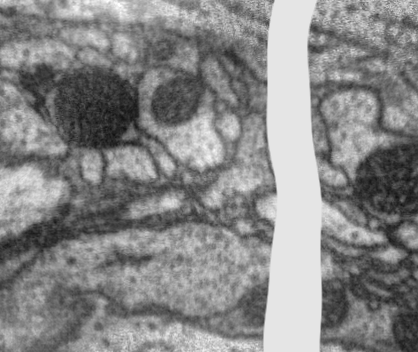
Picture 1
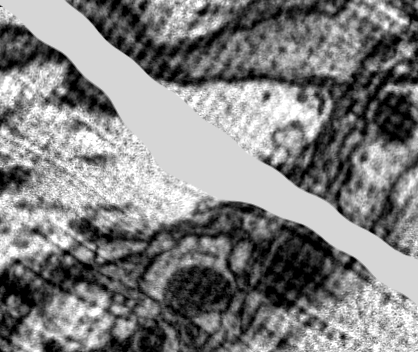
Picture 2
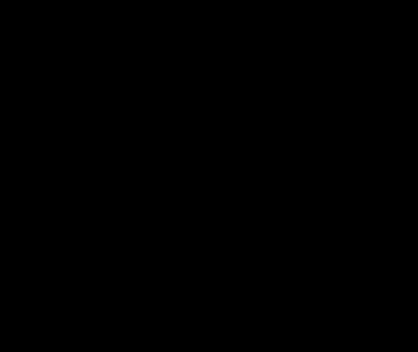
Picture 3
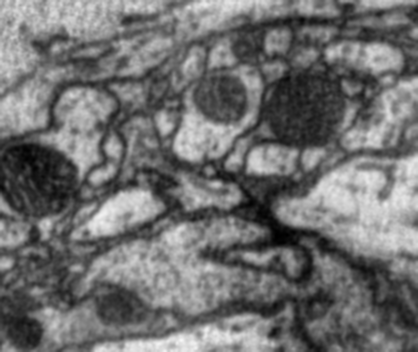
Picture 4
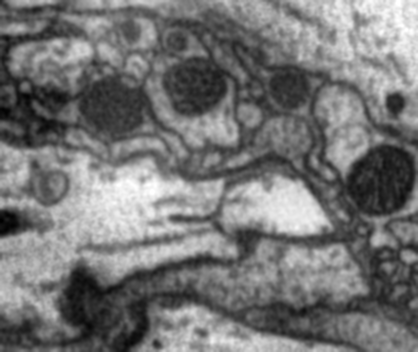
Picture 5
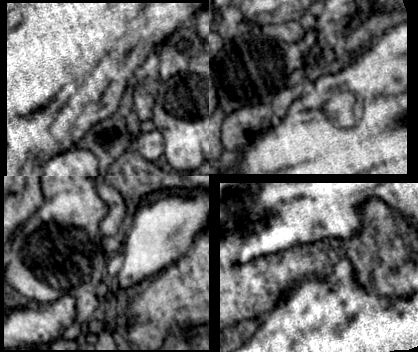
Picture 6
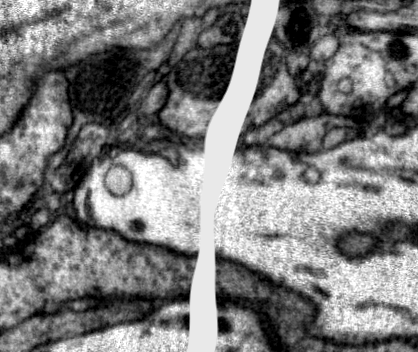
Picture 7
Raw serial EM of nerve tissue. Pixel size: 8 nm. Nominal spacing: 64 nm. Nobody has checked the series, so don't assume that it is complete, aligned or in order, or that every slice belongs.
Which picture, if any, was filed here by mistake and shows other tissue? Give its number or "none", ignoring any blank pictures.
none

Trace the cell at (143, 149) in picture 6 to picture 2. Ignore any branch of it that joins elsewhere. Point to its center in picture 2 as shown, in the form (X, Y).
(241, 257)

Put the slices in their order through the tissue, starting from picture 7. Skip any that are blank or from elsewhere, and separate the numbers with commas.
7, 2, 5, 6, 4, 1

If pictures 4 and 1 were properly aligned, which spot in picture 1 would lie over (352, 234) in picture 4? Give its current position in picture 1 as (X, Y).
(32, 232)

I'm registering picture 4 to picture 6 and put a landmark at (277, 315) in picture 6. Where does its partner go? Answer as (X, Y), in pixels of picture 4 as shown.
(200, 320)

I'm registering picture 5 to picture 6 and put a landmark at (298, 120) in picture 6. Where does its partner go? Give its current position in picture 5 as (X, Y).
(94, 174)

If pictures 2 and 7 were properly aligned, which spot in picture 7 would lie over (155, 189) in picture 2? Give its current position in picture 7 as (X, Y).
(237, 200)

